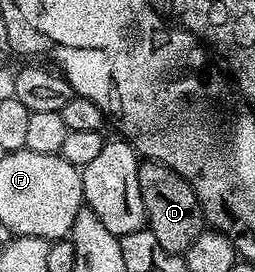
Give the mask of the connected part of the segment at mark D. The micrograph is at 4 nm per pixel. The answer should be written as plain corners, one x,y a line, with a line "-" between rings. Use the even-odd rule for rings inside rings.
145,160
141,164
138,188
142,191
142,207
148,232
158,239
158,243
162,243
166,251
182,255
206,228
198,195
194,195
194,189
186,179
182,179
182,175
178,175
178,171
166,167
160,161

